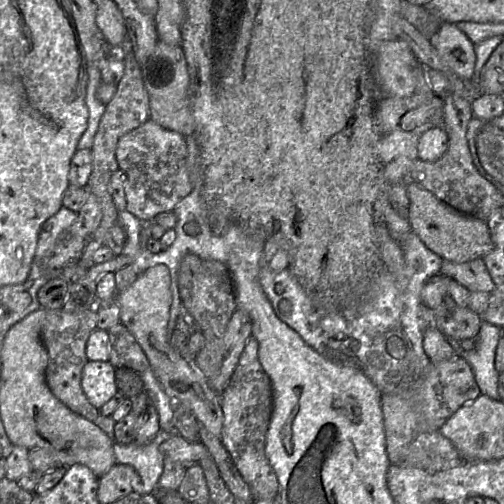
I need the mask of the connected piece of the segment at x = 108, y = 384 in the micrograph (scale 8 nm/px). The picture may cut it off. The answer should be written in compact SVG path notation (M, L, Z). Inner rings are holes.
M88 361L82 371L82 389L97 409L100 409L118 392L116 368L109 361Z

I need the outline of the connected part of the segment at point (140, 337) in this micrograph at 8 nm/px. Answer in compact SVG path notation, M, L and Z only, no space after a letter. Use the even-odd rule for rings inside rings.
M163 264L148 268L137 276L129 287L116 294L120 308L120 321L133 334L143 349L149 369L164 392L173 400L186 406L209 432L220 438L223 428L223 411L220 395L208 385L208 381L196 374L167 341L167 327L172 304L171 279L167 266Z

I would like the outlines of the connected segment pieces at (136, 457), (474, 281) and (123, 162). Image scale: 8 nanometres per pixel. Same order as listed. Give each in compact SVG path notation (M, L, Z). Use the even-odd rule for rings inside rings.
M135 441L128 444L114 443L116 464L132 466L138 474L138 482L133 494L151 494L157 488L164 469L164 456L159 444L151 441L140 445Z
M483 258L464 263L443 260L440 274L456 280L469 292L481 291L492 294L495 289L495 284Z
M148 120L124 135L118 142L116 158L119 169L126 174L126 211L141 222L153 221L160 213L171 212L193 191L187 167L186 138Z

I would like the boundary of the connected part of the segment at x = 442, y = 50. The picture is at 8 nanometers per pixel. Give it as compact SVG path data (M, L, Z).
M444 22L430 39L443 64L464 81L471 81L475 68L475 44L455 23Z

